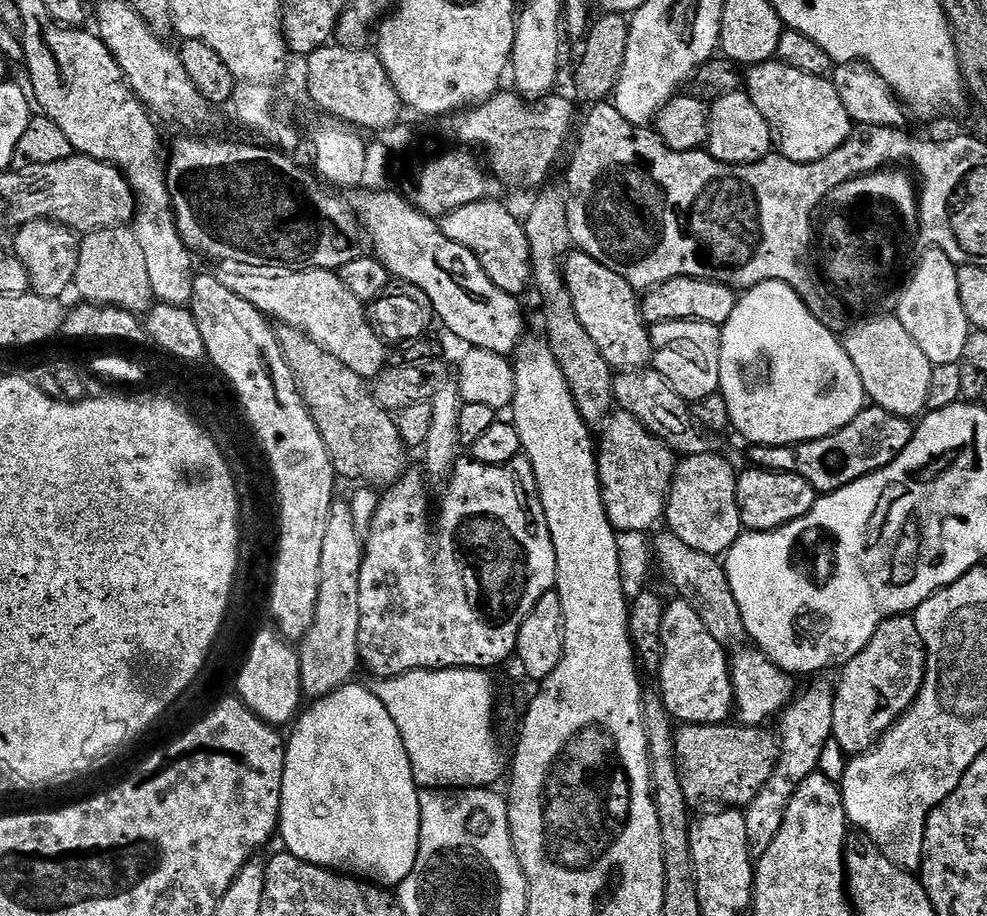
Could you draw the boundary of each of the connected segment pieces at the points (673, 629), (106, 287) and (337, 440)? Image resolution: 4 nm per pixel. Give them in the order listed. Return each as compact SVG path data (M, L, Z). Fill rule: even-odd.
M672 598L667 601L664 617L662 618L662 662L658 679L658 691L664 700L664 709L668 711L673 721L680 724L723 724L729 719L728 715L733 715L736 707L736 691L732 685L732 672L730 669L730 656L725 645L718 642L702 626L702 618L698 618L698 613L694 611L694 606L690 602L679 598Z
M131 227L100 228L81 239L74 292L86 304L101 304L137 314L147 313L151 309L154 297L146 271L146 258Z
M281 327L278 335L282 354L286 354L286 362L300 387L314 426L318 428L318 434L322 434L322 442L326 442L337 477L360 480L356 482L376 490L398 482L409 467L410 452L398 434L393 413L376 401L365 377L354 374L350 366L342 366L334 354L322 350L322 346L298 330Z

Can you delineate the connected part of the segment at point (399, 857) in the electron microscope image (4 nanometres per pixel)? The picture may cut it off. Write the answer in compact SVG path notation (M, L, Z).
M349 682L334 689L329 696L313 701L300 714L289 734L284 753L282 774L282 798L280 799L279 839L284 839L283 847L291 856L302 858L320 868L330 868L333 872L355 876L365 882L371 882L385 890L395 889L411 874L418 858L420 845L420 793L416 779L410 766L410 758L406 754L406 746L402 742L402 734L398 734L398 726L390 718L390 712L382 705L369 687L362 687L357 682Z

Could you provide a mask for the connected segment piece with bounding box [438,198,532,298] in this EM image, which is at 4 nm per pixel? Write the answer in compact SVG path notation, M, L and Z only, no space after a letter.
M499 199L470 202L466 206L458 206L445 216L439 217L438 223L442 234L450 238L450 242L458 242L458 246L466 246L478 258L482 270L506 294L517 298L529 291L532 284L532 263L530 262L530 246L526 242L524 225L521 217L515 216Z

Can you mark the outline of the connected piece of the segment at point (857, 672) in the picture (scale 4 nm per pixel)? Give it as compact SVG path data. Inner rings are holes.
M911 615L891 616L878 630L874 638L839 673L840 681L834 684L834 726L832 739L842 746L849 757L859 756L875 748L886 732L896 725L897 720L908 711L918 698L924 681L924 643L918 634L918 626Z

